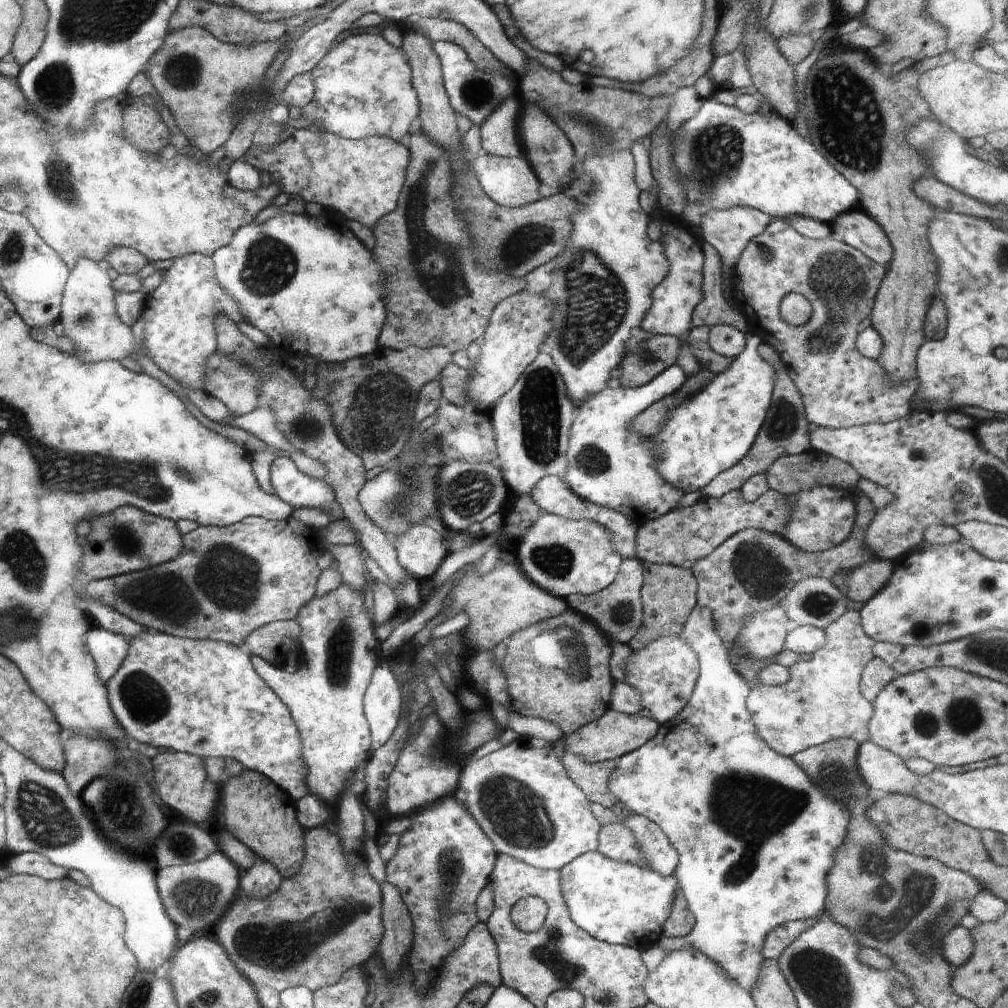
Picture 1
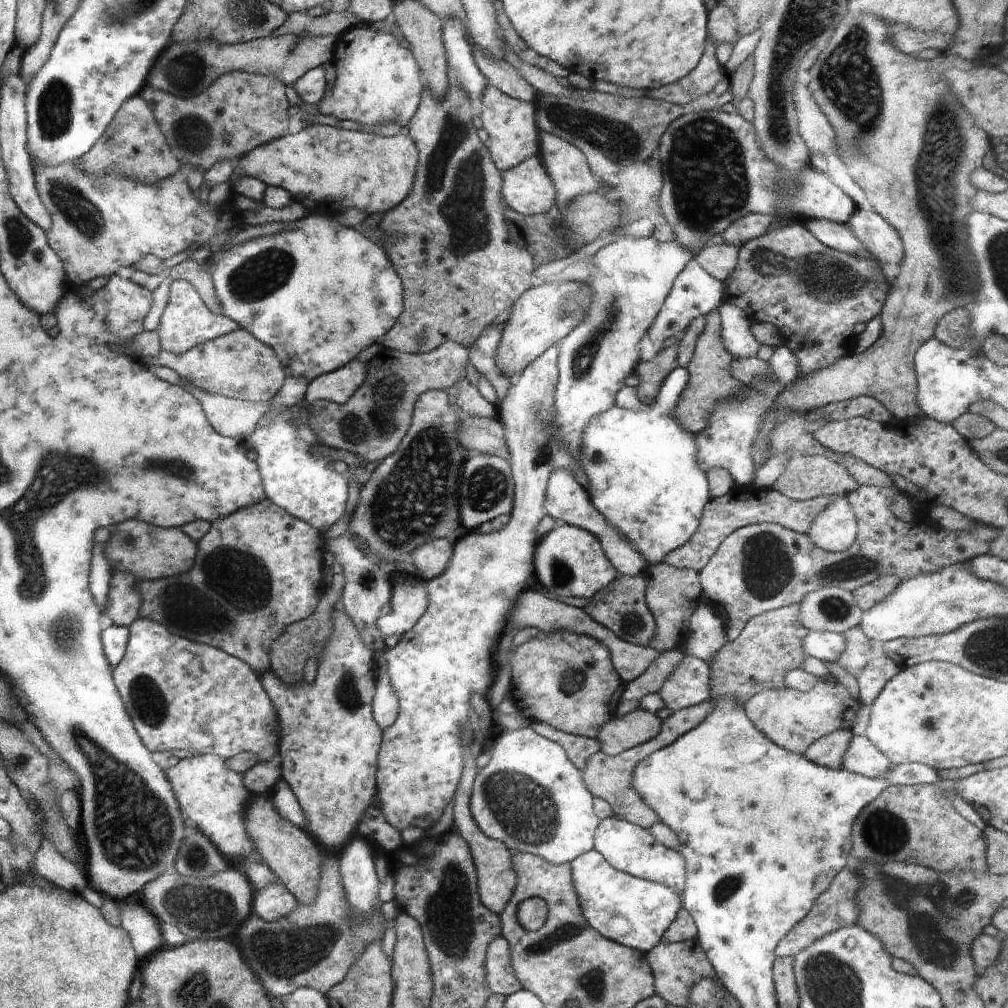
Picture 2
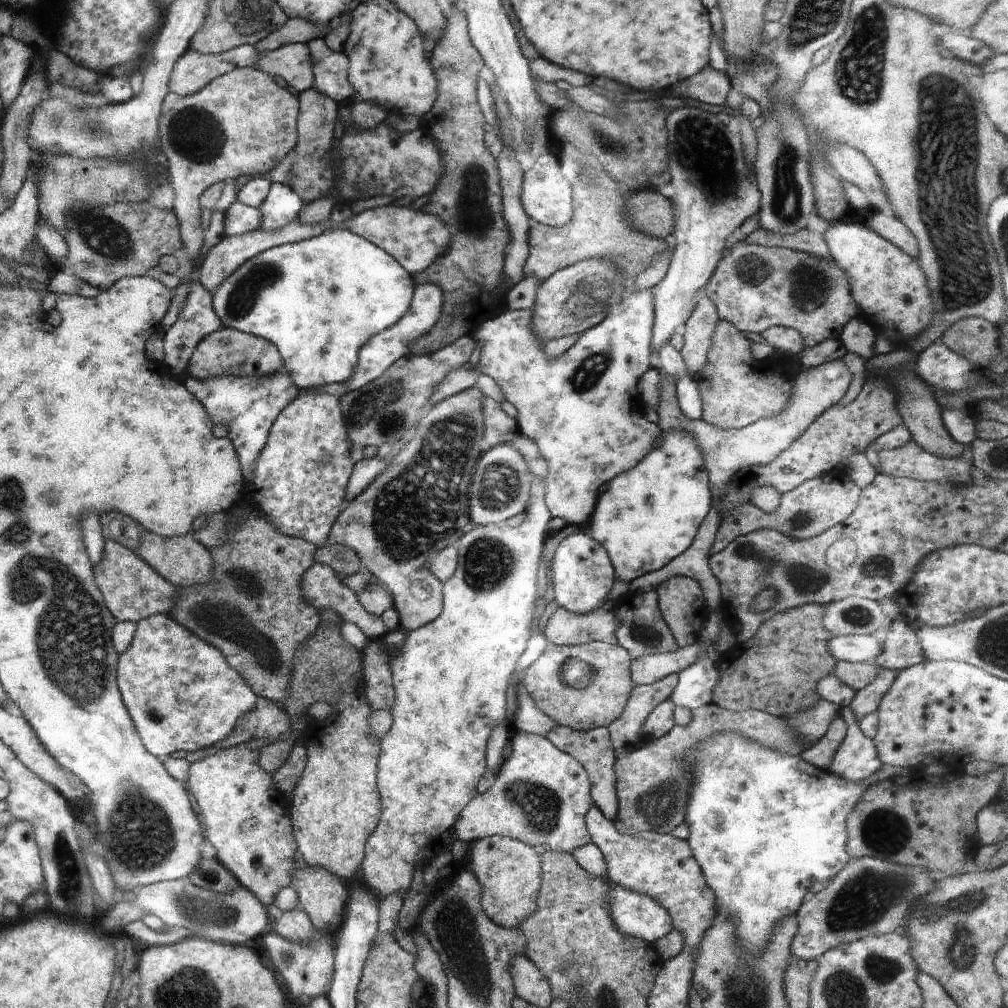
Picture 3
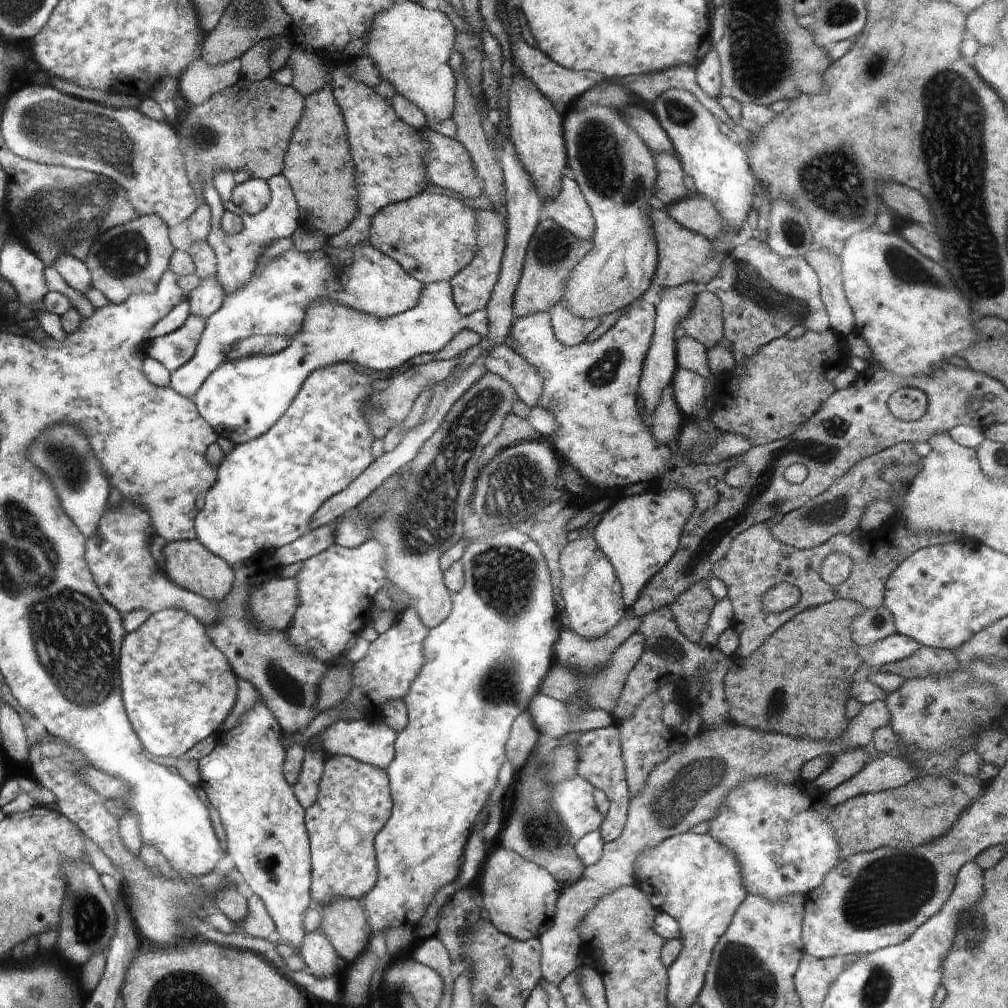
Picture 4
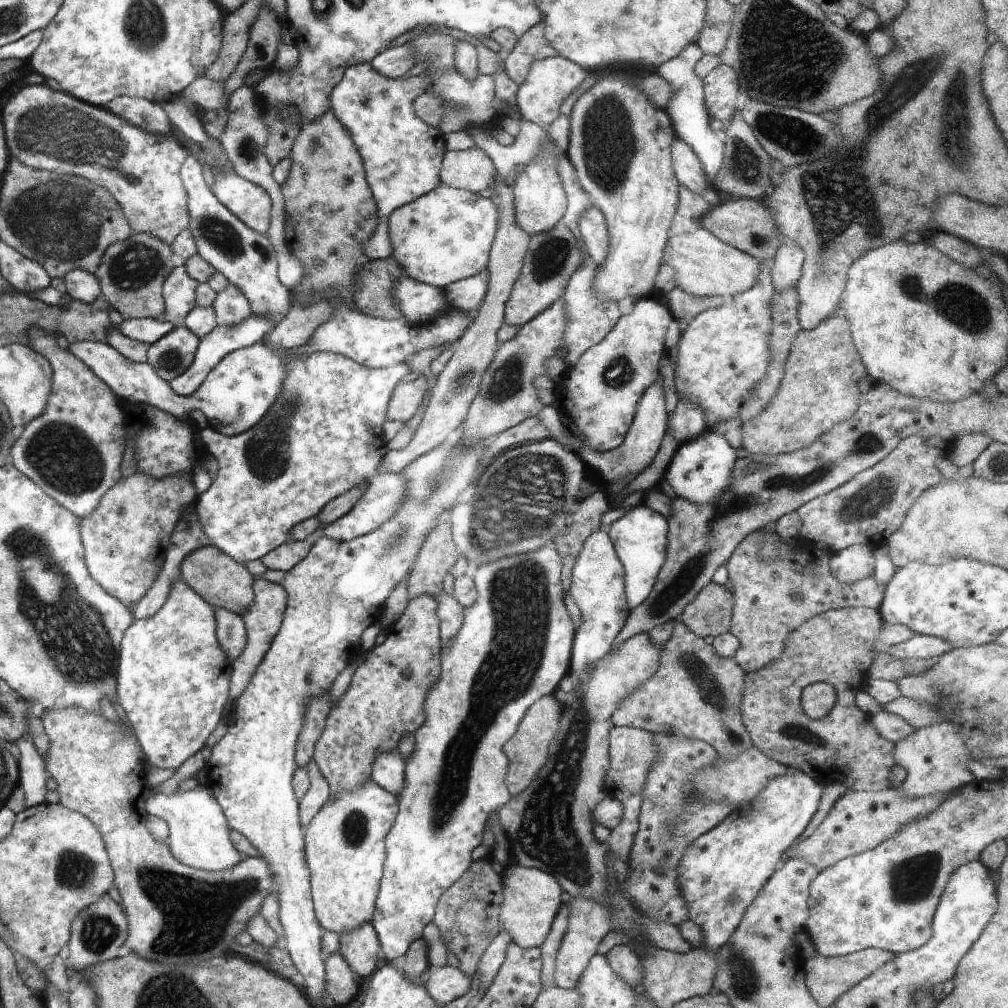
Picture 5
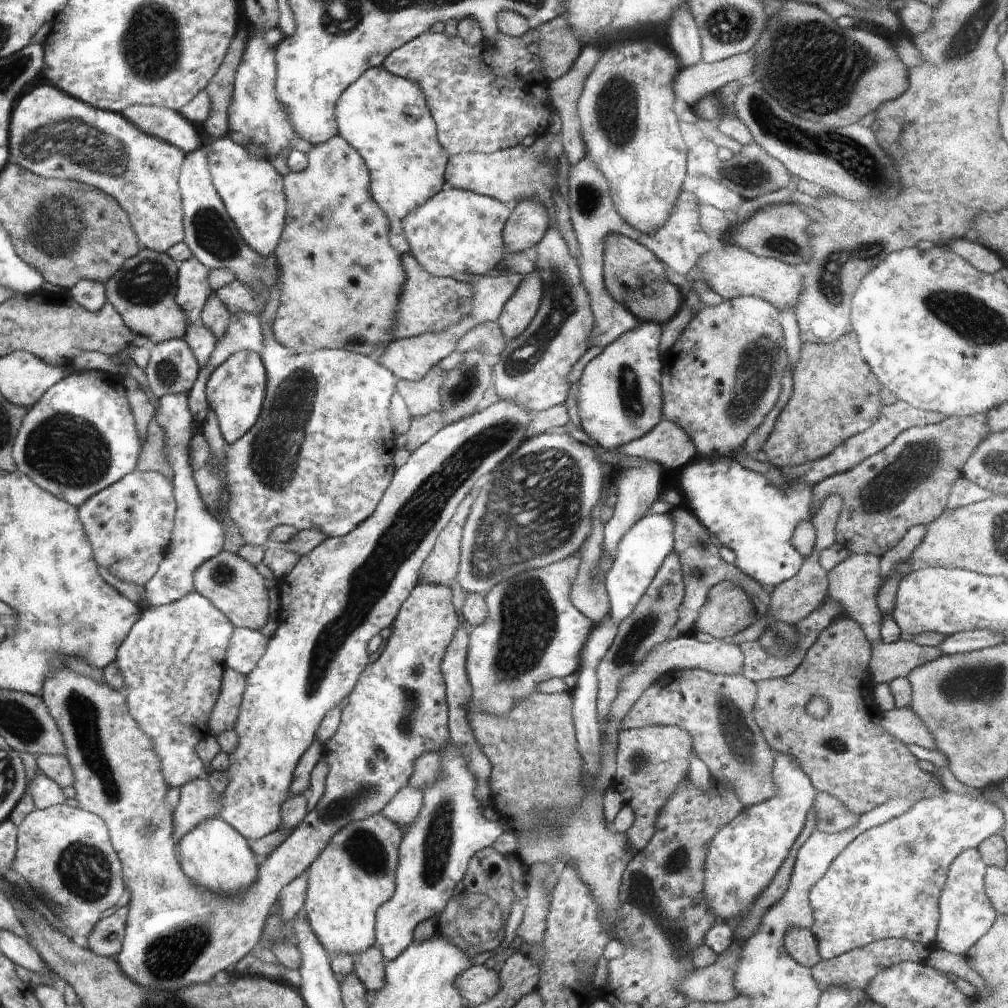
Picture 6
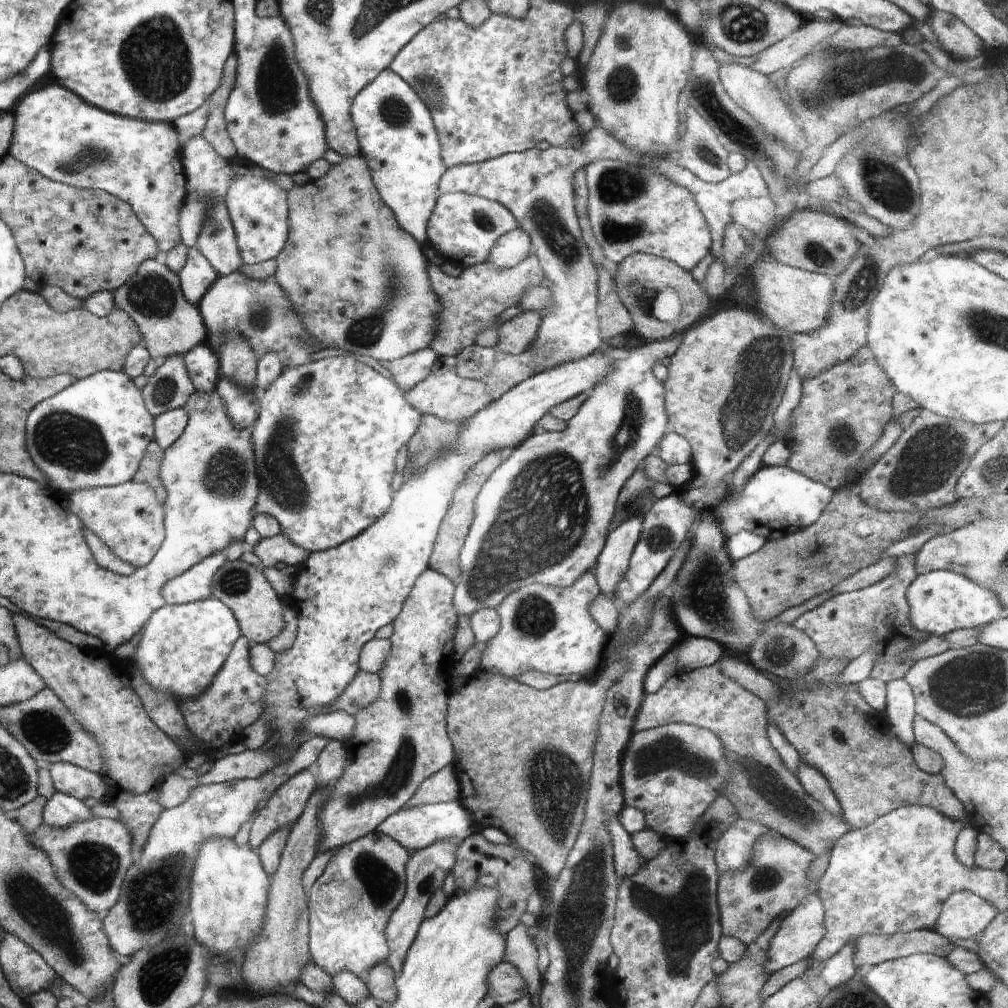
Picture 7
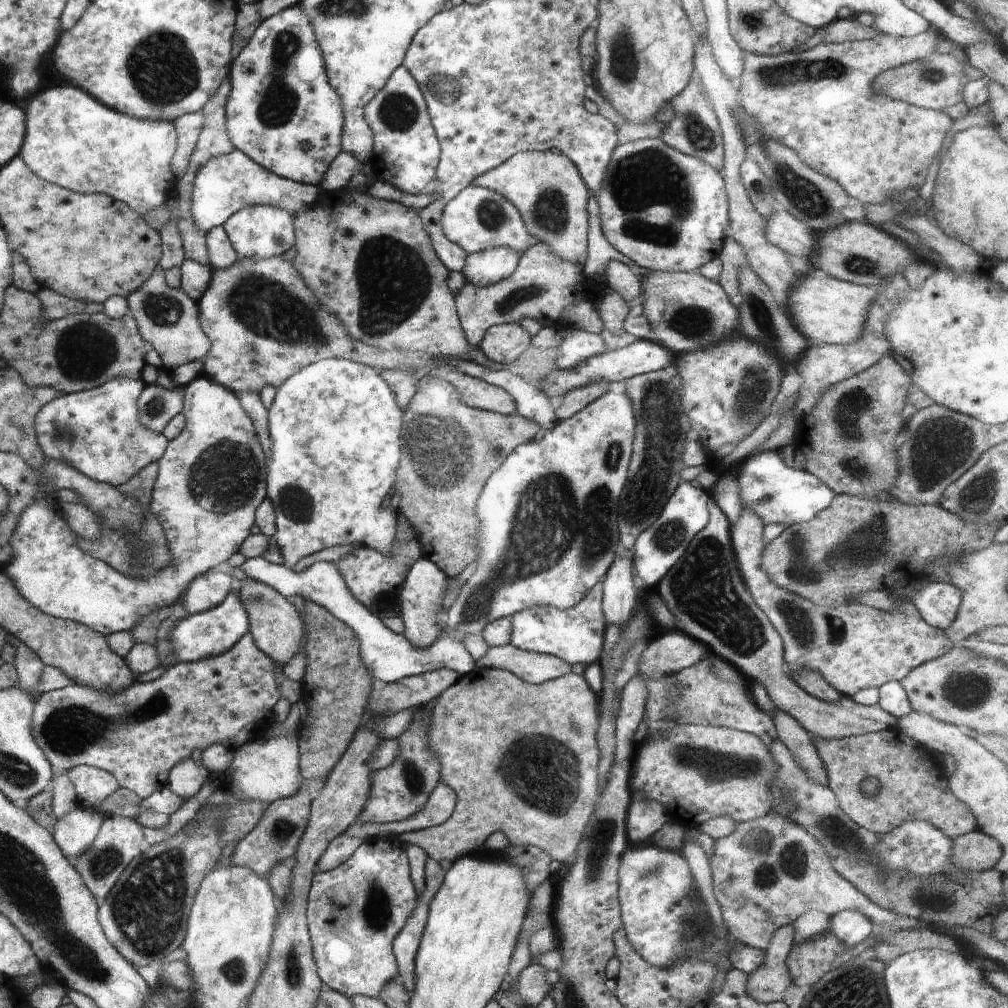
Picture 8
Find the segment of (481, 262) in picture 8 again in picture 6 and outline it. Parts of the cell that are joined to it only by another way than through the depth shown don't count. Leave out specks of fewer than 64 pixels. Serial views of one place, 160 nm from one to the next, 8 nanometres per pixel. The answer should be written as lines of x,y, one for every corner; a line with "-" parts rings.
533,200
519,202
511,208
502,233
505,252
523,253
534,260
535,246
548,228
547,212
543,205

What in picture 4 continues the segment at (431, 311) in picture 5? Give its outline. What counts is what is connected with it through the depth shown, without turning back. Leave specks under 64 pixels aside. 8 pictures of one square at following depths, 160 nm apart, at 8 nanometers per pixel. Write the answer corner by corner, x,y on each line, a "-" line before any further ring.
370,244
346,252
328,245
313,253
301,253
292,248
267,267
256,269
256,274
238,293
223,298
222,308
206,320
206,330
194,358
171,373
169,386
180,396
194,400
212,372
226,362
235,345
245,338
254,335
292,338
300,330
306,305
312,299
328,297
337,303
386,318
414,308
423,288
423,283

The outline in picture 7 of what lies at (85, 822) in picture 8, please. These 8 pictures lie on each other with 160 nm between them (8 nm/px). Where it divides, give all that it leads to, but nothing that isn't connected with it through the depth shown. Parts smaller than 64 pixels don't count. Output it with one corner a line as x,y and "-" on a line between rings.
56,791
45,804
43,822
55,831
69,829
74,823
90,820
92,810
83,801

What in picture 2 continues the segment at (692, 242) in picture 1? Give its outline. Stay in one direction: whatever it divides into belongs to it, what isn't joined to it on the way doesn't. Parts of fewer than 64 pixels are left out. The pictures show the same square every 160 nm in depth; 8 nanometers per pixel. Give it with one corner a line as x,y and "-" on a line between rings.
690,260
686,267
676,276
662,309
658,312
656,320
648,330
648,338
653,342
656,354
664,350
664,342
668,338
681,337
688,329
690,322
700,316
706,316
712,310
717,310
723,303
723,282
713,278
704,268
700,267
697,261

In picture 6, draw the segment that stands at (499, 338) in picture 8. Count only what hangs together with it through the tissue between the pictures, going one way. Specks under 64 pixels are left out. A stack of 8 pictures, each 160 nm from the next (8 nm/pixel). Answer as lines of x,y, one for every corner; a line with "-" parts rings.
536,269
532,274
525,275
497,320
506,343
526,330
540,308
543,294
544,287
539,271

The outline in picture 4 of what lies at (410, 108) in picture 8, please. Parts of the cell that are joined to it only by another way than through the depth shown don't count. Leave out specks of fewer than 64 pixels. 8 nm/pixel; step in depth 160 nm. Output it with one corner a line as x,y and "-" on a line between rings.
336,66
331,74
331,85
347,128
359,192
359,210
348,228
328,238
326,244
346,252
369,244
372,217
381,208
423,192
429,182
425,169
425,153
429,144
421,139
417,129
409,127
396,116
391,99
380,97
373,87
356,80
346,66

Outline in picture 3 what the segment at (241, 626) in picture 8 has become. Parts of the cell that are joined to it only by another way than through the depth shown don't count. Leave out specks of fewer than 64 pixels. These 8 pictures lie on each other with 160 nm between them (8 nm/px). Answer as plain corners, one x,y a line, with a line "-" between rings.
155,614
139,620
131,644
132,648
127,648
128,652
119,654
119,691
131,719
136,720
135,728
140,728
140,736
144,736
147,751
155,757
170,759
170,754
176,750
194,752
216,745
234,730
241,716
254,710
258,698
256,693
244,682
240,673
232,668
220,649
177,624
172,616

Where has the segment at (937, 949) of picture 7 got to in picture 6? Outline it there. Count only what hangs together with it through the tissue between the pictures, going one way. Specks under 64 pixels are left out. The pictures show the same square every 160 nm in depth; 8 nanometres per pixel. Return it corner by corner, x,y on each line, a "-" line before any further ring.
888,937
841,954
832,960
821,960
810,969
810,972
821,989
838,983
849,989
864,990
867,987
868,981
872,980
873,976
879,975
879,972
882,972
885,968
904,961
926,962
930,953
936,949
935,943
923,945
908,939

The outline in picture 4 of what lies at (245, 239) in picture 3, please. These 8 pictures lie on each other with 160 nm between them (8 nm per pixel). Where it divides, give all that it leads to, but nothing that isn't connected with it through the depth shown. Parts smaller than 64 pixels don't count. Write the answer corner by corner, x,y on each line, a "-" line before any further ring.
215,276
200,280
200,286
188,294
188,304
190,304
190,315
206,321
211,314
222,308
224,294

